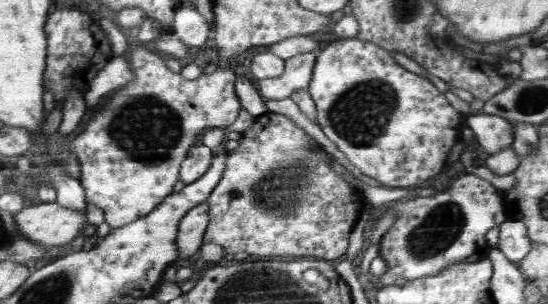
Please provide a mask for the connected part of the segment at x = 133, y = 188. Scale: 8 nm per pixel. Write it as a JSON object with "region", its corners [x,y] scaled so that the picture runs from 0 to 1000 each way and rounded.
{"region":[[[246,151],[228,181],[245,234],[245,263],[208,306],[190,359],[172,365],[157,405],[148,405],[131,444],[126,480],[128,500],[148,543],[146,582],[155,618],[155,658],[161,671],[186,684],[190,730],[201,753],[223,750],[279,697],[308,645],[307,635],[318,628],[328,536],[343,516],[343,493],[358,470],[358,444],[365,444],[372,424],[380,428],[380,418],[423,411],[438,365],[438,339],[427,313],[431,247],[418,220],[398,220],[383,243],[369,243],[343,266],[332,247],[314,240],[277,155],[259,161]]]}

